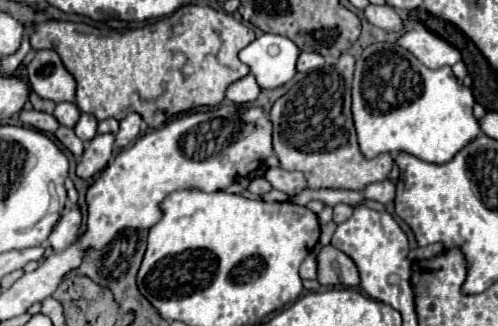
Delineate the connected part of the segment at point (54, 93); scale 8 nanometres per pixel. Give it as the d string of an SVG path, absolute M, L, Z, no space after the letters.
M38 50L32 62L26 66L26 76L32 90L40 98L48 98L56 104L74 102L74 76L64 68L56 50Z

